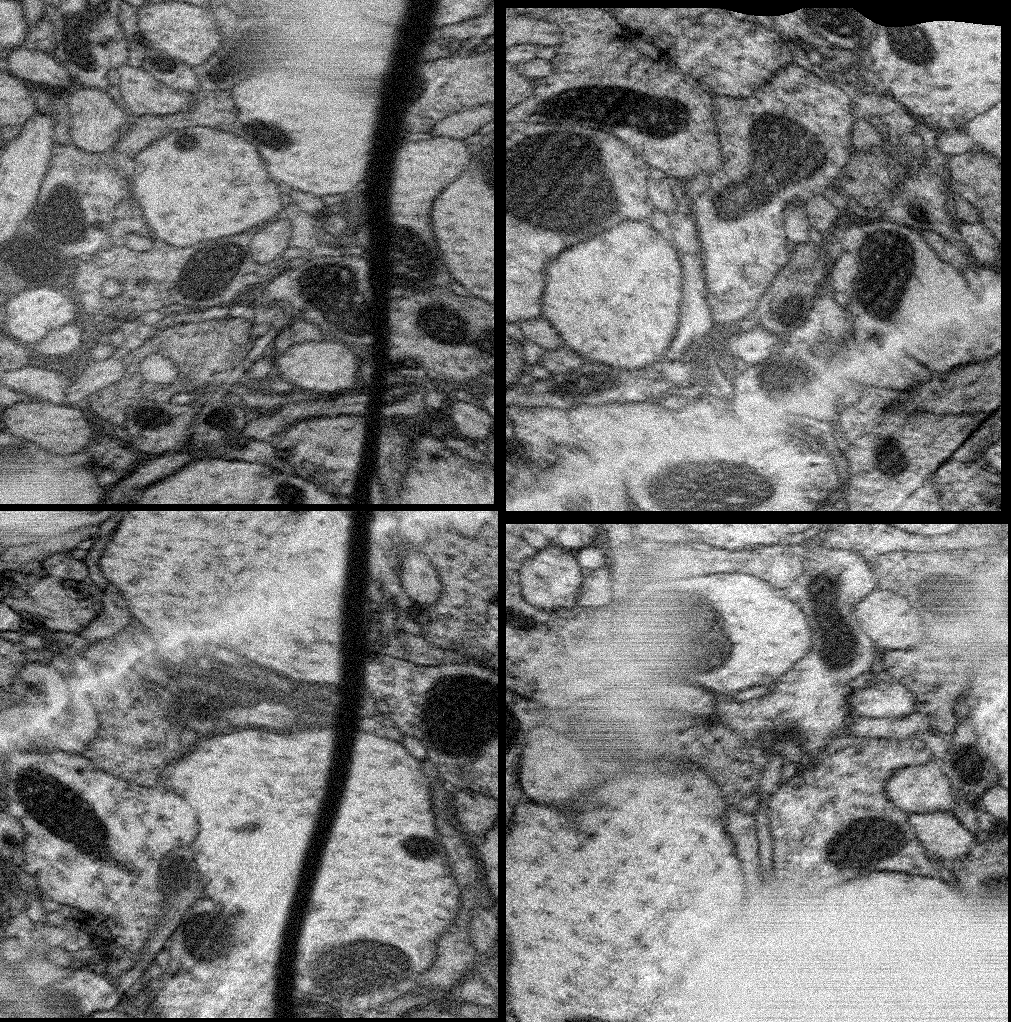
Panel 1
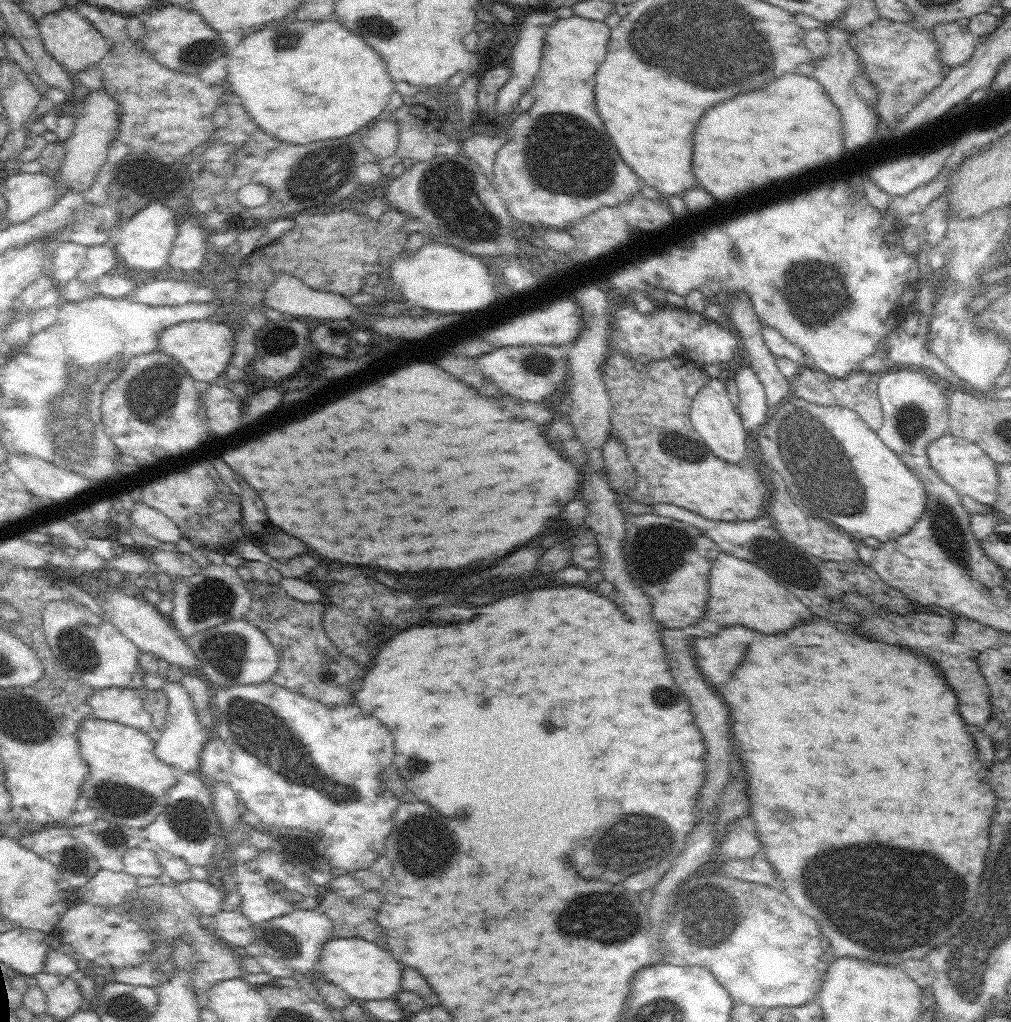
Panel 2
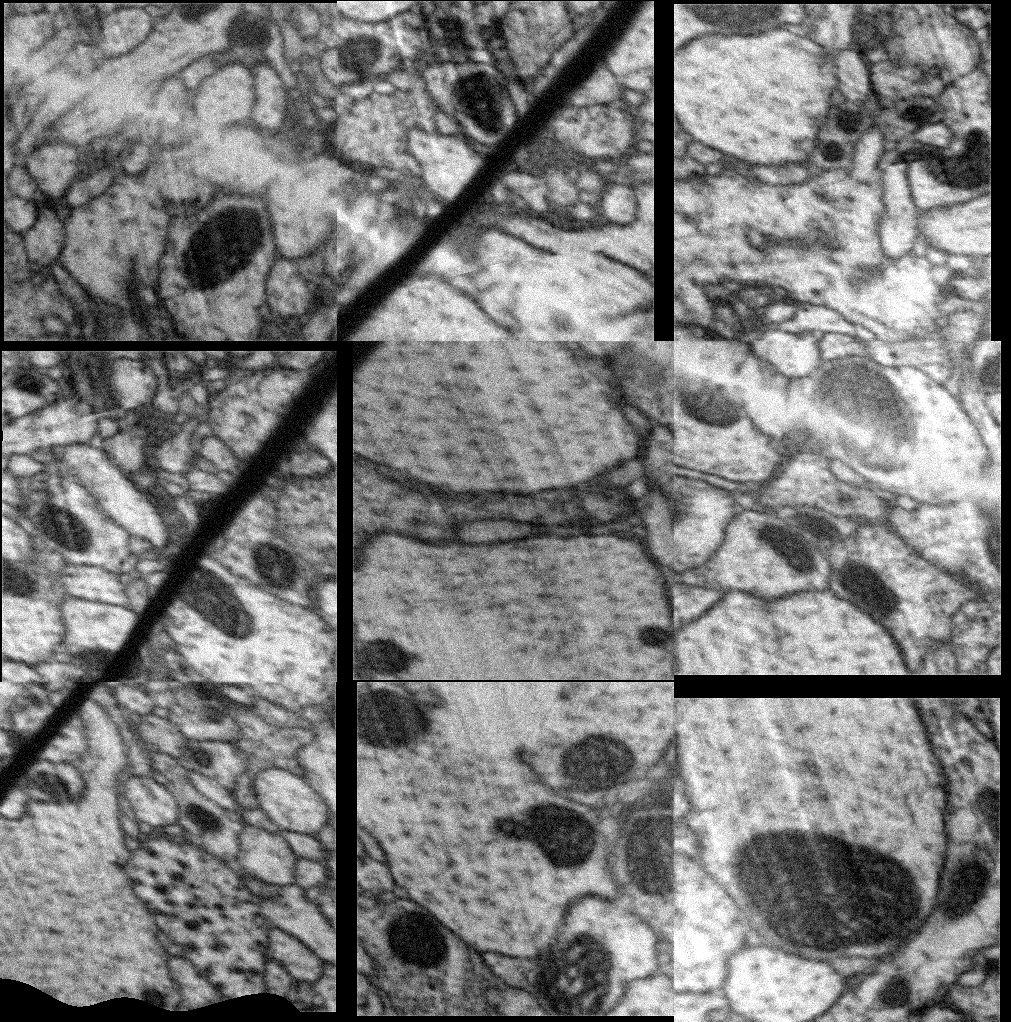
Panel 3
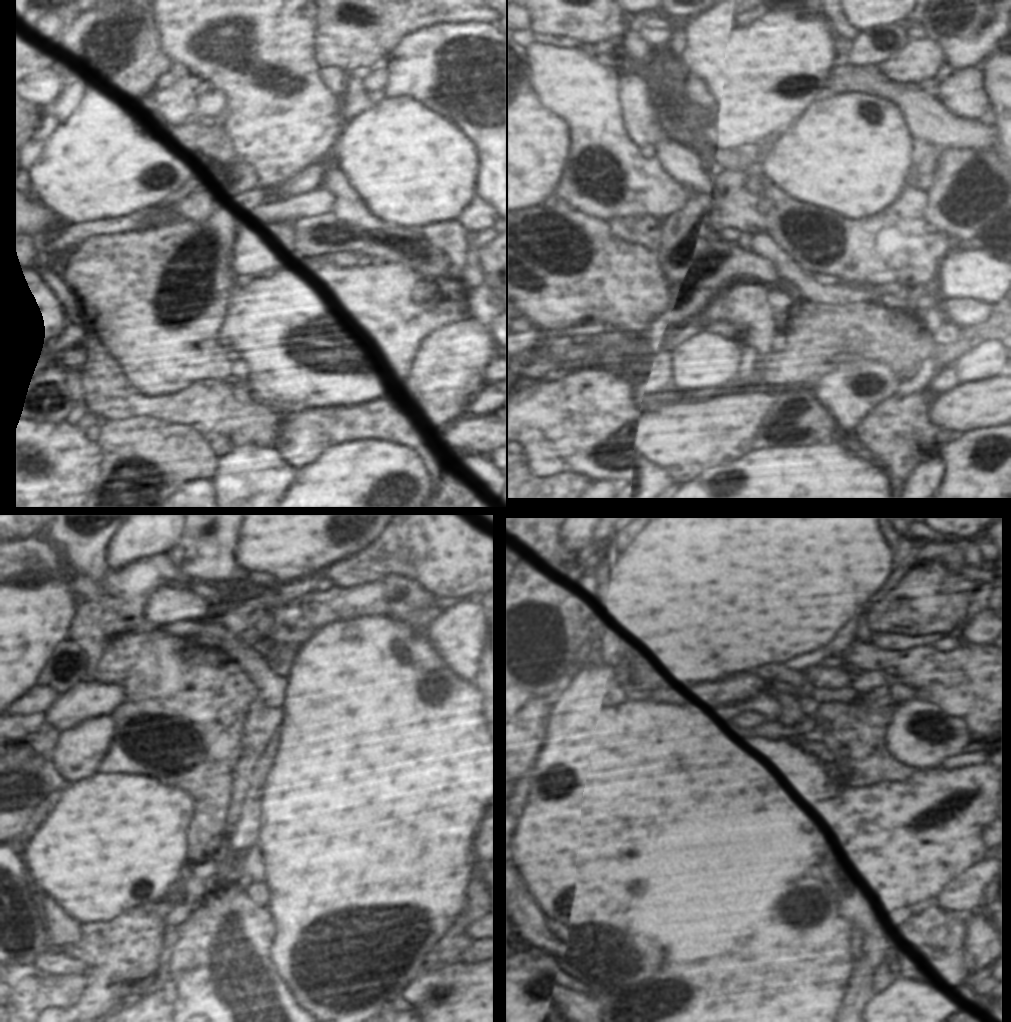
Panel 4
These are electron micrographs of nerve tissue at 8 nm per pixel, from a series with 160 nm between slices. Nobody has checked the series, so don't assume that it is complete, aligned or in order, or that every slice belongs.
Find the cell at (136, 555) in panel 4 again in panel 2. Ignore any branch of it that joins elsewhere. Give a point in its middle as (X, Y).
(964, 466)

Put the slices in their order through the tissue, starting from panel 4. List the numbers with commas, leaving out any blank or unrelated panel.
4, 1, 2, 3

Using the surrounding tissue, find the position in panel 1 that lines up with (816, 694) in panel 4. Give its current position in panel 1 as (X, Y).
(189, 683)

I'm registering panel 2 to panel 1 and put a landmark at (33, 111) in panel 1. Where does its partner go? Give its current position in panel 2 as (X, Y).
(106, 43)

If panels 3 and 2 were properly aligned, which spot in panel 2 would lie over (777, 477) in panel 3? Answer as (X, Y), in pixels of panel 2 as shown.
(745, 518)

